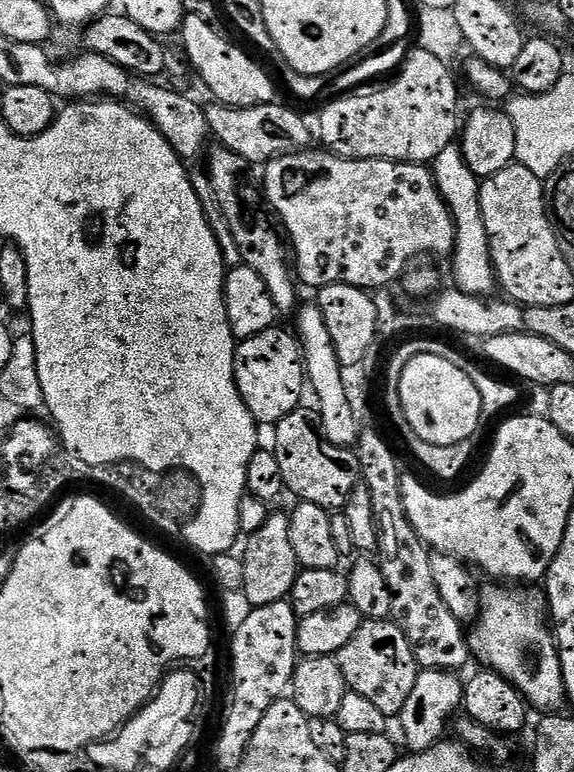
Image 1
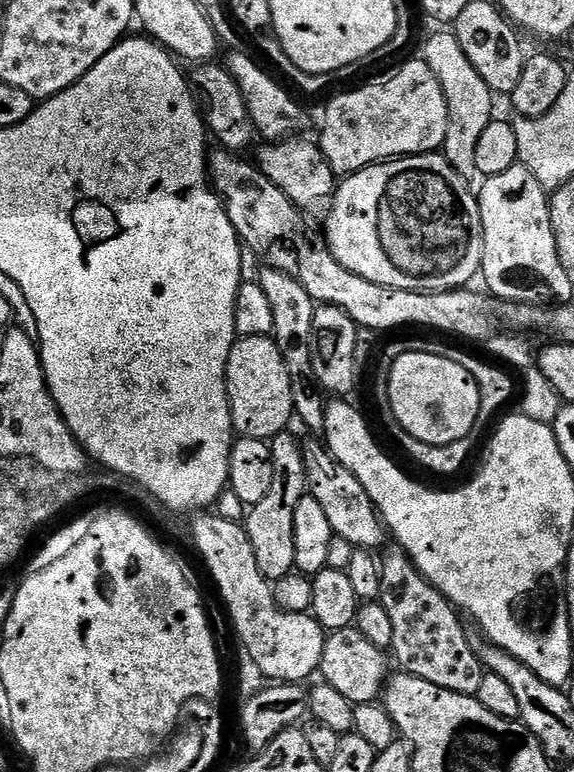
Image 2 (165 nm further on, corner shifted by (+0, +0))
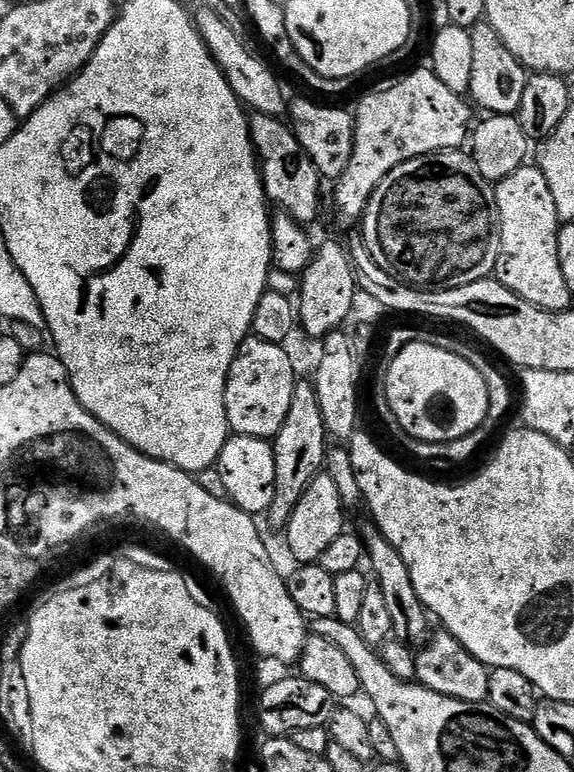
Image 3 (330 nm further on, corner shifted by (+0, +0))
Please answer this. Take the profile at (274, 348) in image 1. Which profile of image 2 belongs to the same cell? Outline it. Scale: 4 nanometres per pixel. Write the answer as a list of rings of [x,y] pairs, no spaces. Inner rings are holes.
[[[245,336],[237,339],[230,350],[224,381],[228,383],[228,409],[232,415],[232,430],[237,437],[245,436],[270,442],[289,427],[288,423],[293,423],[290,374],[286,370],[286,362],[282,362],[282,350],[278,350],[275,339],[267,336]]]

